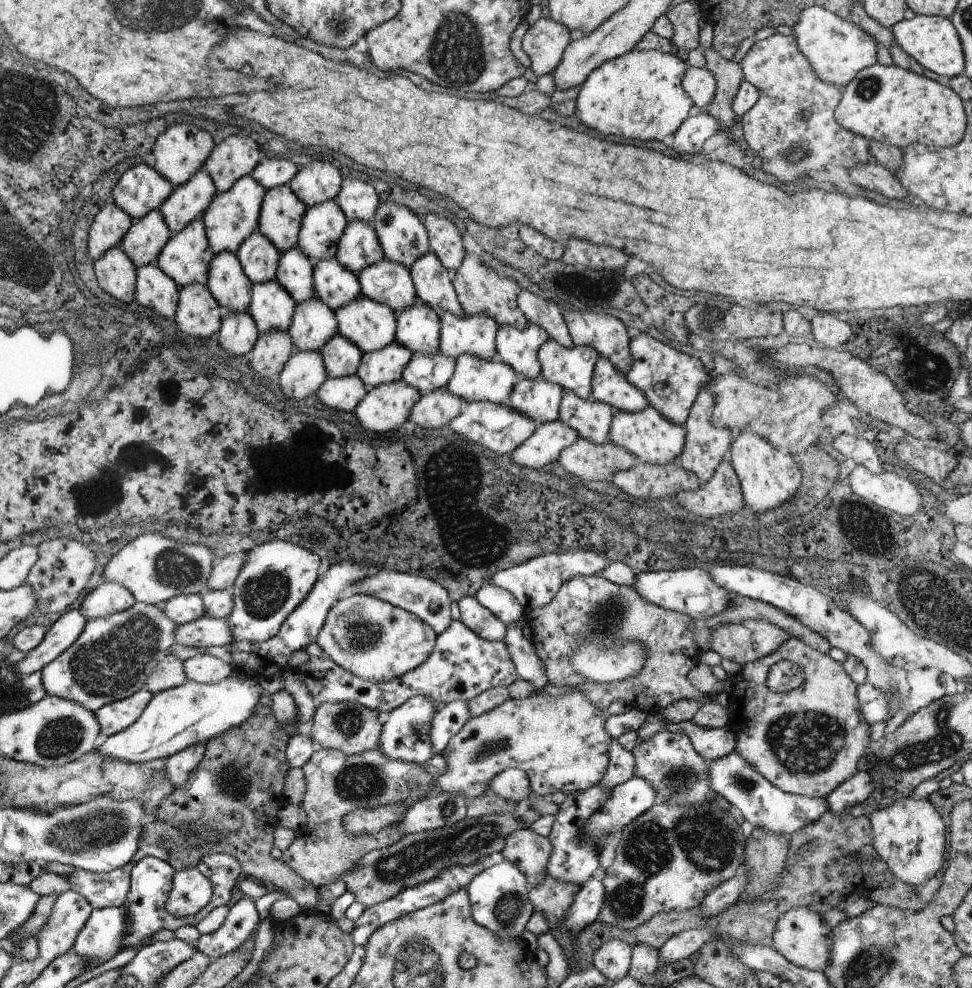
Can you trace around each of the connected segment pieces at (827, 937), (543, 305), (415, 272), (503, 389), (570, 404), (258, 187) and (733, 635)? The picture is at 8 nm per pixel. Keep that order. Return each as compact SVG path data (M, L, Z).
M796 907L785 912L776 923L772 948L800 968L822 971L829 965L832 943L832 928L823 921L820 912L808 907Z
M522 288L517 303L527 321L543 328L549 334L550 339L567 349L575 346L564 320L564 308Z
M434 253L420 257L409 271L420 303L426 304L439 315L451 312L460 318L466 316L452 284L452 274Z
M460 355L455 360L455 371L446 389L468 403L490 401L499 405L508 405L510 393L520 380L517 372L502 361L492 359L485 361L472 355Z
M563 389L559 406L559 419L573 428L580 437L595 445L610 440L611 422L616 410L594 399L582 400L572 391Z
M251 175L237 180L230 191L217 193L201 218L205 223L209 245L214 254L220 255L223 252L236 254L242 248L245 240L259 227L265 196L266 189Z
M746 619L739 623L724 623L723 626L714 627L709 638L709 648L718 652L721 658L738 662L743 667L746 663L768 656L789 638L789 633L779 626L763 620Z

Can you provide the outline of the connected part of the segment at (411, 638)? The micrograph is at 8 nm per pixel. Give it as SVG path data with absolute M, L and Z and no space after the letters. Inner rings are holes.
M348 593L330 608L316 642L338 666L371 683L387 683L428 659L437 637L432 627L413 612L378 597Z

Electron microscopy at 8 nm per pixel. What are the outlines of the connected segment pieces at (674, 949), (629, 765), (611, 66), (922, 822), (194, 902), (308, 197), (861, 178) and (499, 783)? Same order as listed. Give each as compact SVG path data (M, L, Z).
M696 928L682 931L672 936L658 949L660 964L680 962L682 958L692 956L696 950L712 939L718 939L712 930Z
M612 739L609 744L609 763L604 776L597 782L601 789L611 791L615 786L625 783L633 777L635 758L632 752L626 751Z
M636 48L606 61L579 86L575 106L578 120L600 134L640 142L660 142L666 136L674 136L694 105L681 85L687 68L686 60L672 53Z
M912 798L898 800L889 808L879 809L874 802L868 810L874 848L894 876L909 885L922 886L938 874L946 852L946 826L930 801Z
M198 868L176 870L172 904L166 908L169 915L191 917L198 914L212 896L212 885Z
M312 162L302 167L289 187L306 206L336 200L342 188L340 172L330 162Z
M872 160L848 169L848 174L852 183L884 194L888 198L904 200L908 196L905 186L896 178L894 172Z
M506 769L497 774L490 783L490 789L500 798L516 802L520 808L525 806L524 801L532 793L528 775L522 769Z

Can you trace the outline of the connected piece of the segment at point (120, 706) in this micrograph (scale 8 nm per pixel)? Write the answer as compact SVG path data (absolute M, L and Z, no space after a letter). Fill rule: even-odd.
M142 688L127 699L114 701L98 710L96 715L101 725L101 737L116 735L140 719L153 695L147 688Z

